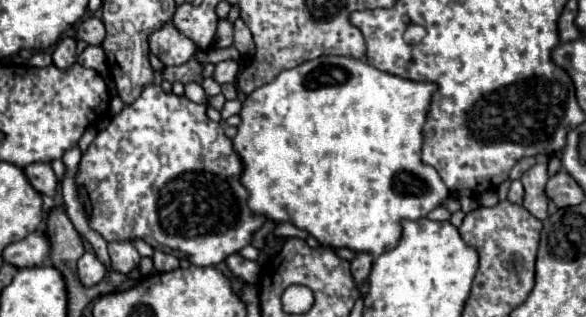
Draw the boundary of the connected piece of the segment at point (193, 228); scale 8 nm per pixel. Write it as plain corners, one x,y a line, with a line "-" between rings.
149,83
143,87
141,95
125,105
121,109
119,115
115,115
111,119
111,123
101,129
97,133
97,137
93,139
93,143
89,145
89,149
83,153
81,157
81,163
77,167
77,173
75,173
75,183
77,183
77,199
79,203
85,207
85,213
87,213
87,219
89,219
89,225
105,239
105,241
135,241
135,239
147,239
147,243
153,247
153,249
161,249
163,253
171,253
175,257
183,257
187,259
191,265
197,265
197,267
213,267
221,261
225,261
229,255
237,253
239,249
243,249
245,245
251,243
251,235
265,223
265,217
261,215
255,215
251,213
251,209
247,207
247,191
245,187
241,185
239,177
241,177
241,159
239,155
233,151
233,143
229,137
225,137
223,133
223,127
215,121
211,121
207,117
207,105
199,105
199,103
193,103
191,99
187,99
185,95
175,95
175,93
165,93
161,89
161,85
155,85
155,83

